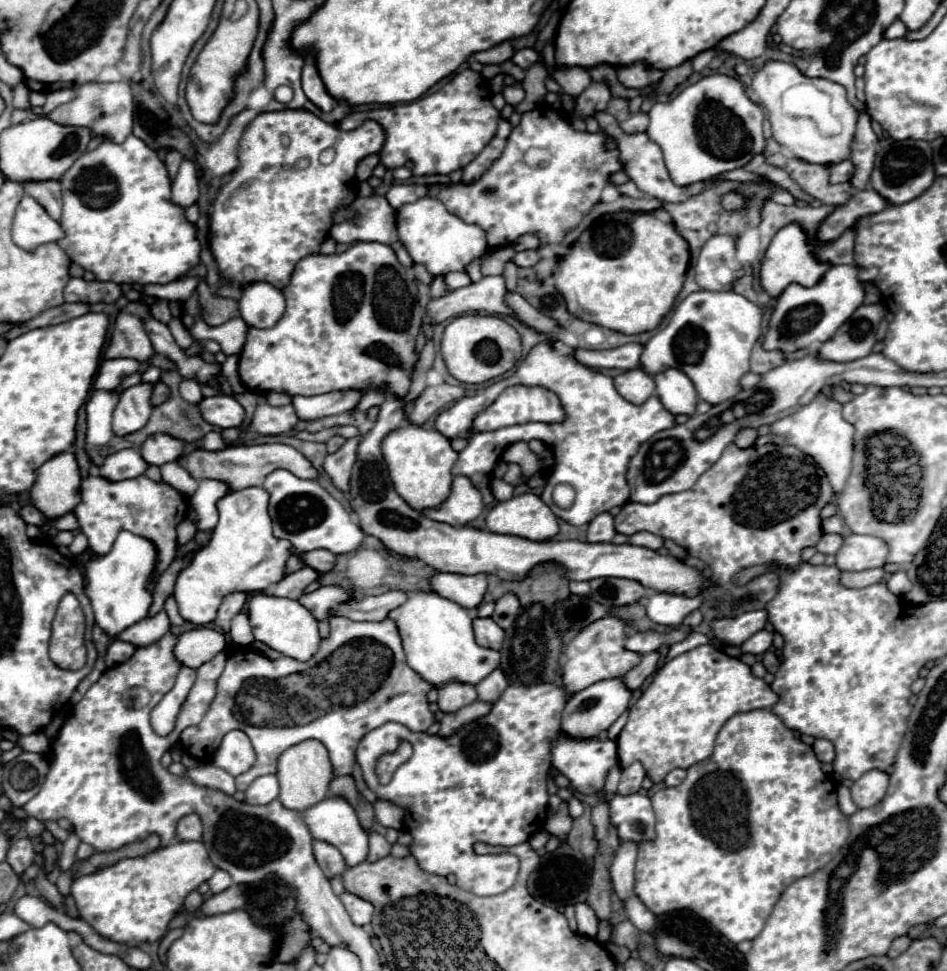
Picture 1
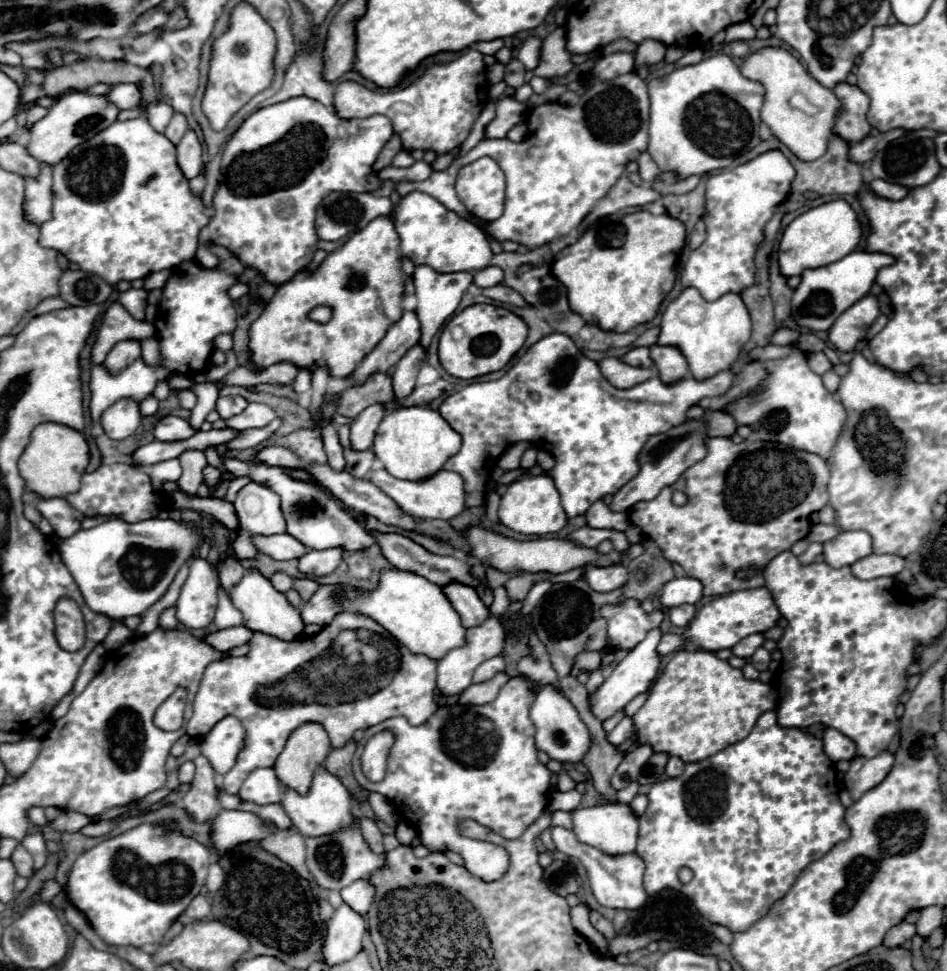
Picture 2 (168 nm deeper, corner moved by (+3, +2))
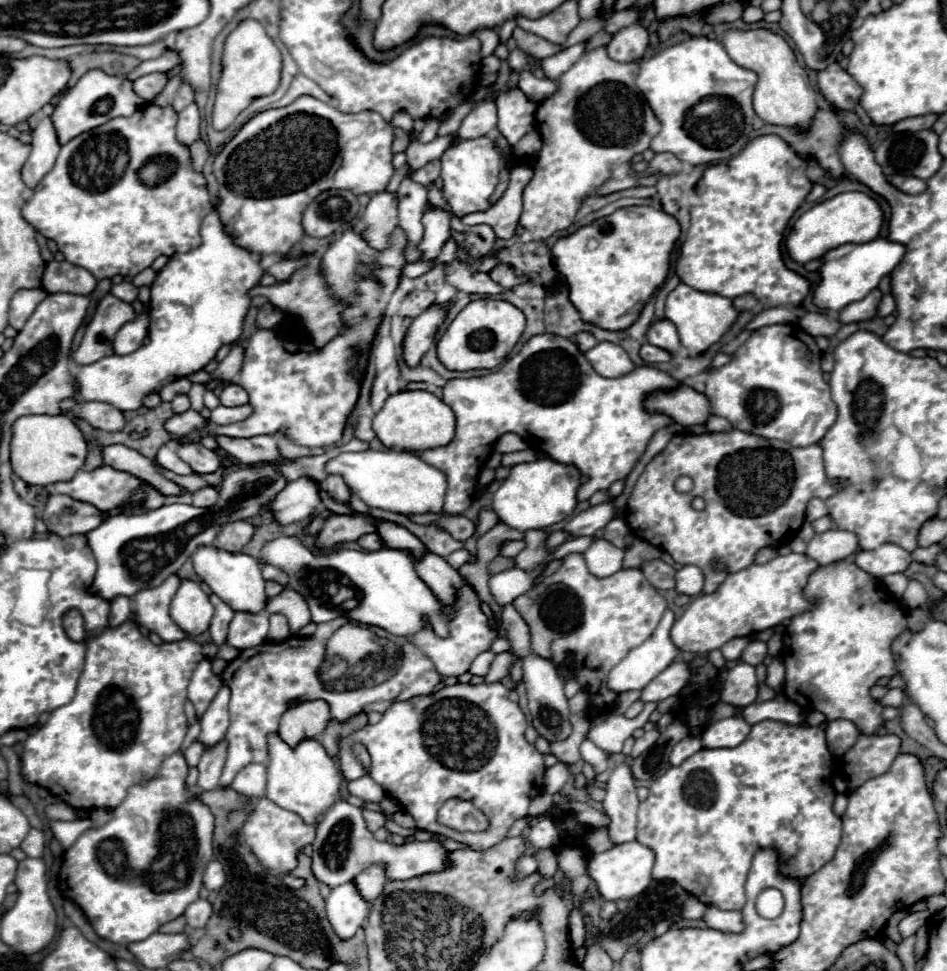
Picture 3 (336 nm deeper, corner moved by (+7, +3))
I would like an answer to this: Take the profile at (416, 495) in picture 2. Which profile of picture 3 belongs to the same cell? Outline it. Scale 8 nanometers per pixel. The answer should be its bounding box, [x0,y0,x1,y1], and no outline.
[326,450,446,514]

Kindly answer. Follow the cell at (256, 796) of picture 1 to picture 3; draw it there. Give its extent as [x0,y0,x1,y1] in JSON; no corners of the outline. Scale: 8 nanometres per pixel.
[230,764,266,798]

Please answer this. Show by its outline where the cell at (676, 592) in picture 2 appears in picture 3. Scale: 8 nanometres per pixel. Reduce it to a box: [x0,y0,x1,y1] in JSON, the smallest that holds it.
[676,566,704,596]

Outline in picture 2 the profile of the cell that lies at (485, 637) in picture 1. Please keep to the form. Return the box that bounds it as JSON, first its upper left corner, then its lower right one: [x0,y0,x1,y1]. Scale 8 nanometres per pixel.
[442,581,490,627]

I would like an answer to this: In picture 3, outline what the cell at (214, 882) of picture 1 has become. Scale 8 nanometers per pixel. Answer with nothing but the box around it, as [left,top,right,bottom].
[204,860,226,890]

